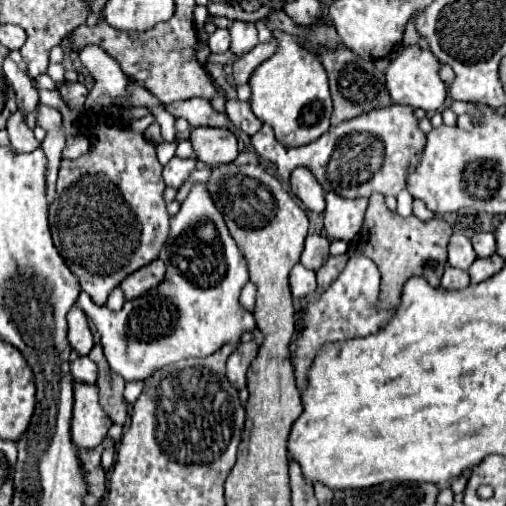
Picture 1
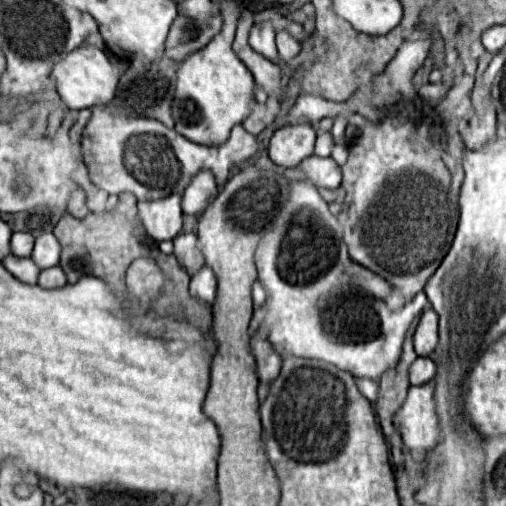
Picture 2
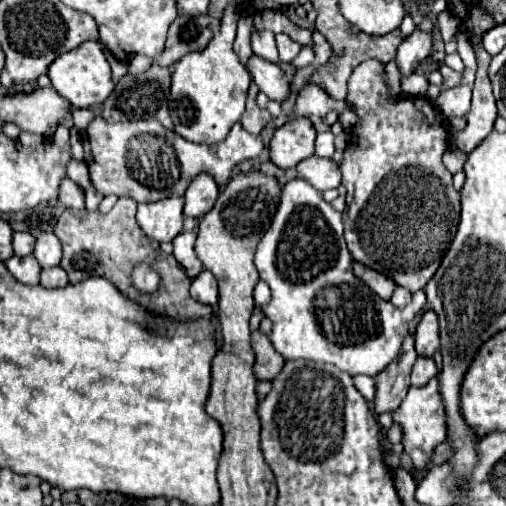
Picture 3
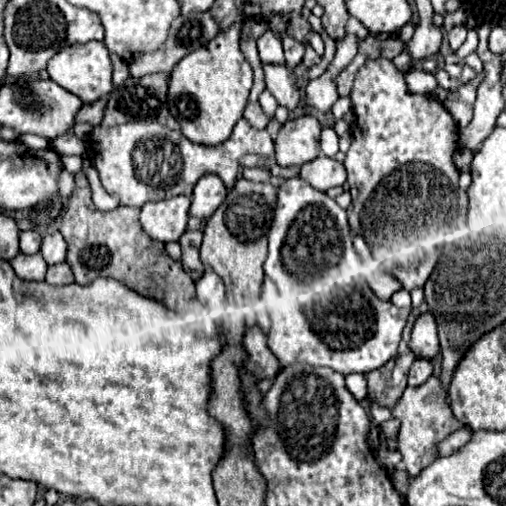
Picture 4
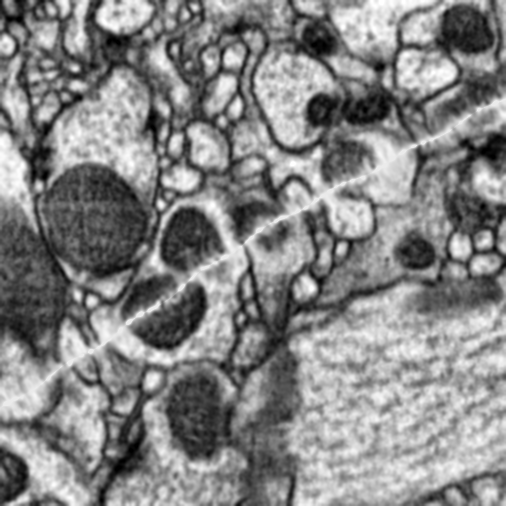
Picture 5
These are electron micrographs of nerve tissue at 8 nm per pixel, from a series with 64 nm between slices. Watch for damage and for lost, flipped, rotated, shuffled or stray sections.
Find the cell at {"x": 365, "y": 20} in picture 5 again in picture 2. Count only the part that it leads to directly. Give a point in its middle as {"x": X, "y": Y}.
{"x": 133, "y": 20}

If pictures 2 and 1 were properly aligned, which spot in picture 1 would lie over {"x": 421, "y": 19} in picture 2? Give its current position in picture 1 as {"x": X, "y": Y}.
{"x": 84, "y": 19}

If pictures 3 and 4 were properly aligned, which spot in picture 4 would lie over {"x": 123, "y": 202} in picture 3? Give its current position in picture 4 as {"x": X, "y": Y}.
{"x": 128, "y": 201}

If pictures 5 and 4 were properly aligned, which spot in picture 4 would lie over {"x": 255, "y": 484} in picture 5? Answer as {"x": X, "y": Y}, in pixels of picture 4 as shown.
{"x": 250, "y": 488}

